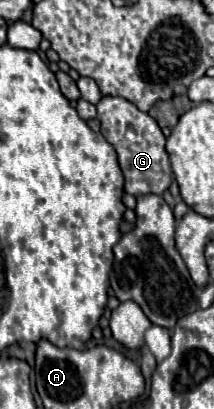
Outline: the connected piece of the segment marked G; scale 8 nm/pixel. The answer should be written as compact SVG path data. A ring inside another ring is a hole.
M102 97L96 109L98 109L98 119L102 123L102 135L118 155L118 163L126 181L124 191L136 197L148 193L162 195L172 183L172 167L168 161L168 151L164 147L166 139L156 119L152 119L148 113L140 111L134 103L122 97Z

